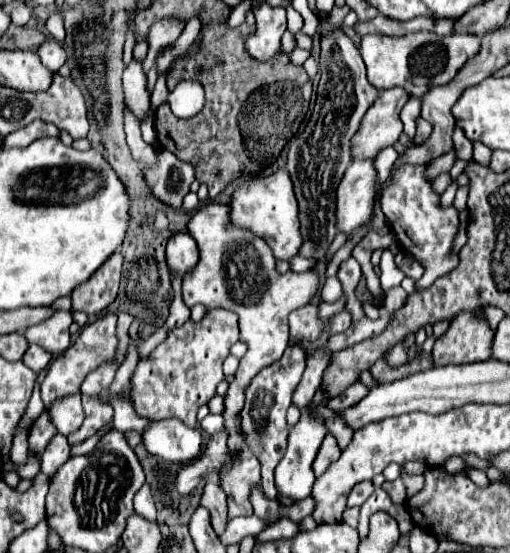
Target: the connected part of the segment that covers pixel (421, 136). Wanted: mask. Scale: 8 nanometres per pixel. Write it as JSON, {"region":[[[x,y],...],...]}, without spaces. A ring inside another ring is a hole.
{"region":[[[418,118],[418,130],[416,130],[416,136],[414,136],[414,142],[416,142],[416,144],[424,144],[424,142],[426,142],[428,138],[430,138],[430,132],[432,132],[430,124],[428,124],[426,120]]]}

